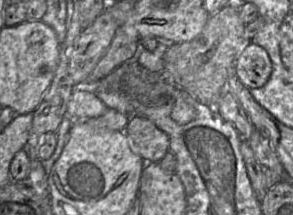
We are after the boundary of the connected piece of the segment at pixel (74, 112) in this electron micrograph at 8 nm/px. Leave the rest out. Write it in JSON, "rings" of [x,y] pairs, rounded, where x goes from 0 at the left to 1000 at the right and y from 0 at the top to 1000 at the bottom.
{"rings":[[[283,377],[256,395],[235,460],[225,526],[253,558],[300,553],[348,535],[369,502],[314,423],[321,386]]]}

